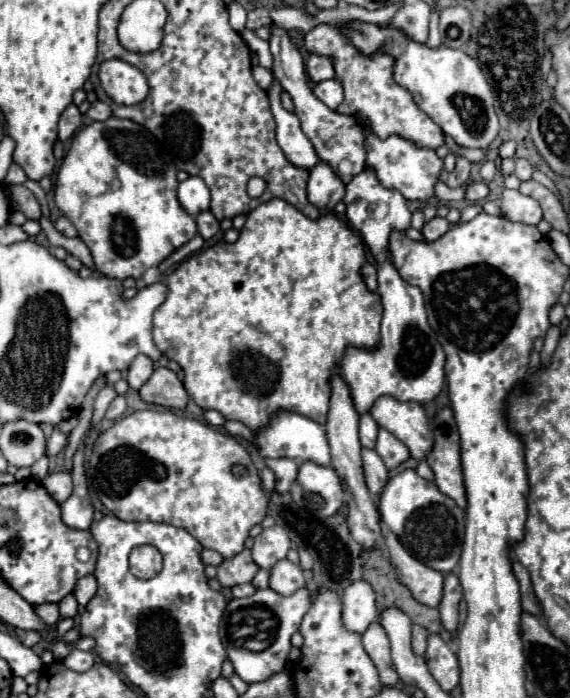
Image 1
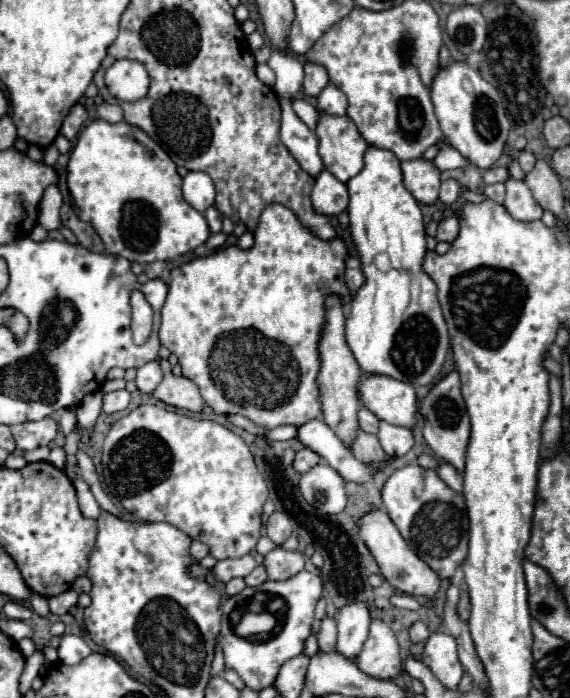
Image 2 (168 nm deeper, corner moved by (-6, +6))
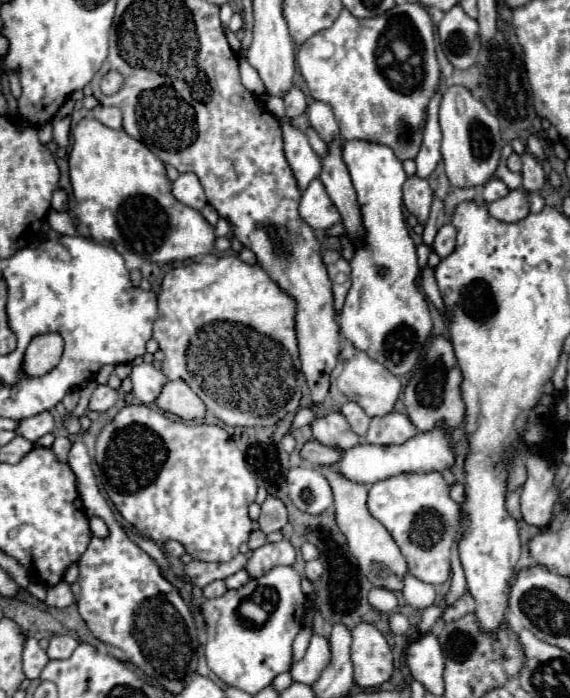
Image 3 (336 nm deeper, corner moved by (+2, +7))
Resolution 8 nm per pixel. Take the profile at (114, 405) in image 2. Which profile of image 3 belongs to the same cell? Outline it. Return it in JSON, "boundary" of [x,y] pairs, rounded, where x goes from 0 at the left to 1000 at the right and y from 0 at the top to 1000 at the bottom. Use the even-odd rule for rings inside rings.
{"boundary":[[[174,552],[156,574],[156,586],[160,589],[188,589],[191,583],[198,583],[198,577],[205,574],[205,560],[195,557],[191,552]]]}

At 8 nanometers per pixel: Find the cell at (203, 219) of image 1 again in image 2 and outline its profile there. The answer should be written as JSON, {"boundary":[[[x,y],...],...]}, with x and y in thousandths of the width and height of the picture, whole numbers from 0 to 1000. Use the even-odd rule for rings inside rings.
{"boundary":[[[370,295],[370,298],[360,304],[360,312],[363,312],[363,321],[367,321],[367,327],[370,327],[374,335],[377,335],[377,332],[388,332],[388,315],[391,315],[391,309],[388,309],[388,304],[384,304],[377,295]]]}

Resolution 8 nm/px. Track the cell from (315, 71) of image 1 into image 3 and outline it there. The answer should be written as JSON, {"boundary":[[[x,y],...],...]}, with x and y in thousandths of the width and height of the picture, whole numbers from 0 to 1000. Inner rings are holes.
{"boundary":[[[511,125],[511,130],[500,136],[496,145],[500,145],[500,173],[511,173],[514,168],[525,168],[539,156],[535,136],[521,125]]]}

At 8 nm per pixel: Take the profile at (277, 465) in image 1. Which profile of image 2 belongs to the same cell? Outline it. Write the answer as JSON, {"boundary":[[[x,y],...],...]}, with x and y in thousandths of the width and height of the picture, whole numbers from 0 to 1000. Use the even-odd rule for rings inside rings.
{"boundary":[[[532,642],[532,645],[525,645],[521,650],[518,650],[518,659],[514,659],[514,670],[525,676],[525,679],[532,679],[532,676],[539,676],[539,673],[546,673],[553,665],[560,665],[560,653],[549,648],[549,645],[542,645],[542,642]]]}

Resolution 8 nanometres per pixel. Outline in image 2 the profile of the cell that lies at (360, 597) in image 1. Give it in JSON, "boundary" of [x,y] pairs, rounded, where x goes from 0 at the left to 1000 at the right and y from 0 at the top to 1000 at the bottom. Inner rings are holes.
{"boundary":[[[609,865],[591,877],[591,900],[595,900],[595,914],[591,914],[591,931],[602,940],[623,943],[633,934],[633,926],[647,908],[647,894],[651,894],[651,880],[644,865]]]}

